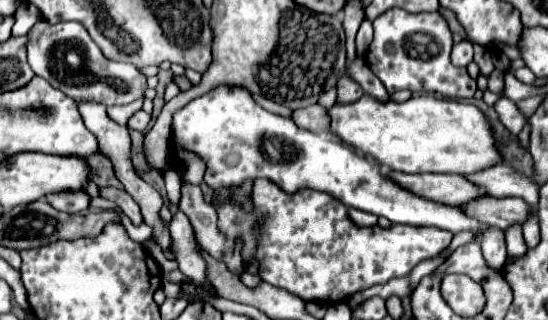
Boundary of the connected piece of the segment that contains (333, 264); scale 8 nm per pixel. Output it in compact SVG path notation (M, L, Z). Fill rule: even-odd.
M266 178L254 182L252 200L256 216L246 214L230 200L216 208L222 230L232 242L232 248L236 236L244 238L244 260L262 252L260 278L264 282L284 288L304 302L342 302L360 290L408 276L418 262L438 256L452 242L448 230L428 226L392 224L390 228L380 228L376 224L360 228L348 218L346 206L340 206L330 194L320 194L318 190L284 194L280 186L266 182ZM256 220L262 222L260 236L252 230Z

